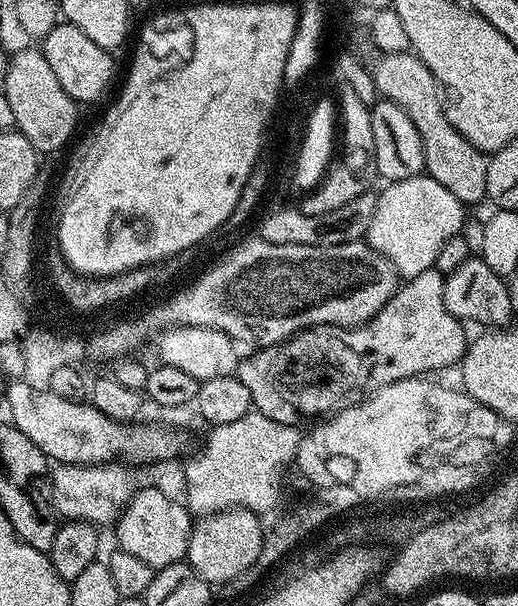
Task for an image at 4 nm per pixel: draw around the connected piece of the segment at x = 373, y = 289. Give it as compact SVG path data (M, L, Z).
M253 235L250 241L241 241L231 246L229 253L223 254L210 269L203 270L170 301L163 302L158 309L151 310L138 321L121 321L111 326L93 342L90 340L87 348L93 357L121 359L132 354L132 349L139 348L149 336L152 338L158 331L178 325L218 329L232 337L234 342L250 341L253 347L279 345L312 325L338 325L344 329L366 325L394 297L398 288L397 268L364 240L339 243L339 247L307 247L267 243L260 236Z

